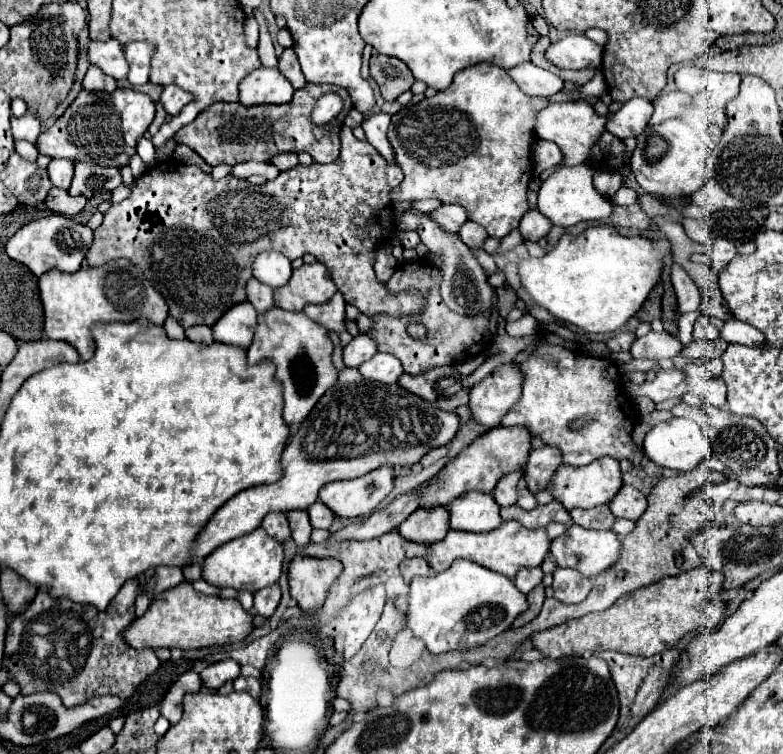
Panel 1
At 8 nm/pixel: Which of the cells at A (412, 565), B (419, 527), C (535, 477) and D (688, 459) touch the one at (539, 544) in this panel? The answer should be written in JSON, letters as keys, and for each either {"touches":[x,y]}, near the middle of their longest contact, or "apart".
{"A":{"touches":[428,565]},"B":{"touches":[441,539]},"C":"apart","D":"apart"}

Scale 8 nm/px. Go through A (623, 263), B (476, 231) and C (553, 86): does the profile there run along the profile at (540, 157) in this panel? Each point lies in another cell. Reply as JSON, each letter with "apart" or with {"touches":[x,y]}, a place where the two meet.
{"A":"apart","B":"apart","C":"apart"}

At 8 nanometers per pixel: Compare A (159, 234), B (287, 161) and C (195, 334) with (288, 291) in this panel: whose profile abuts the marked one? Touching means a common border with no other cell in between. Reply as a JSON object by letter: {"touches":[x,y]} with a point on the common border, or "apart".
{"A":{"touches":[329,273]},"B":"apart","C":"apart"}

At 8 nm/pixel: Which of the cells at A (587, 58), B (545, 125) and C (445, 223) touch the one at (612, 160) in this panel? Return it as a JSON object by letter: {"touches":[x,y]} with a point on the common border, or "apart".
{"A":"apart","B":{"touches":[597,140]},"C":"apart"}

